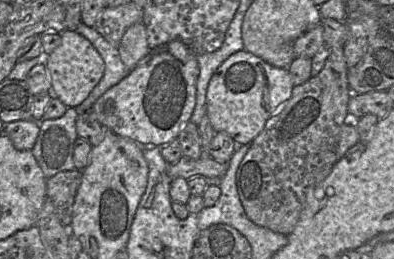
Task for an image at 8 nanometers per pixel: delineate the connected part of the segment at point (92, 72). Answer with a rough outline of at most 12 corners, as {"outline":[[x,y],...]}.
{"outline":[[61,32],[46,61],[51,92],[79,106],[104,75],[93,44]]}

